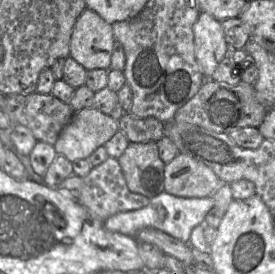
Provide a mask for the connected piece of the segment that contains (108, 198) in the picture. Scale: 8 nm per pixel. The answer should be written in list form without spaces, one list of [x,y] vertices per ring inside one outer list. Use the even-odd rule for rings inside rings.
[[[110,156],[82,179],[77,201],[103,222],[119,212],[138,210],[150,203],[147,197],[129,190],[117,159]]]

